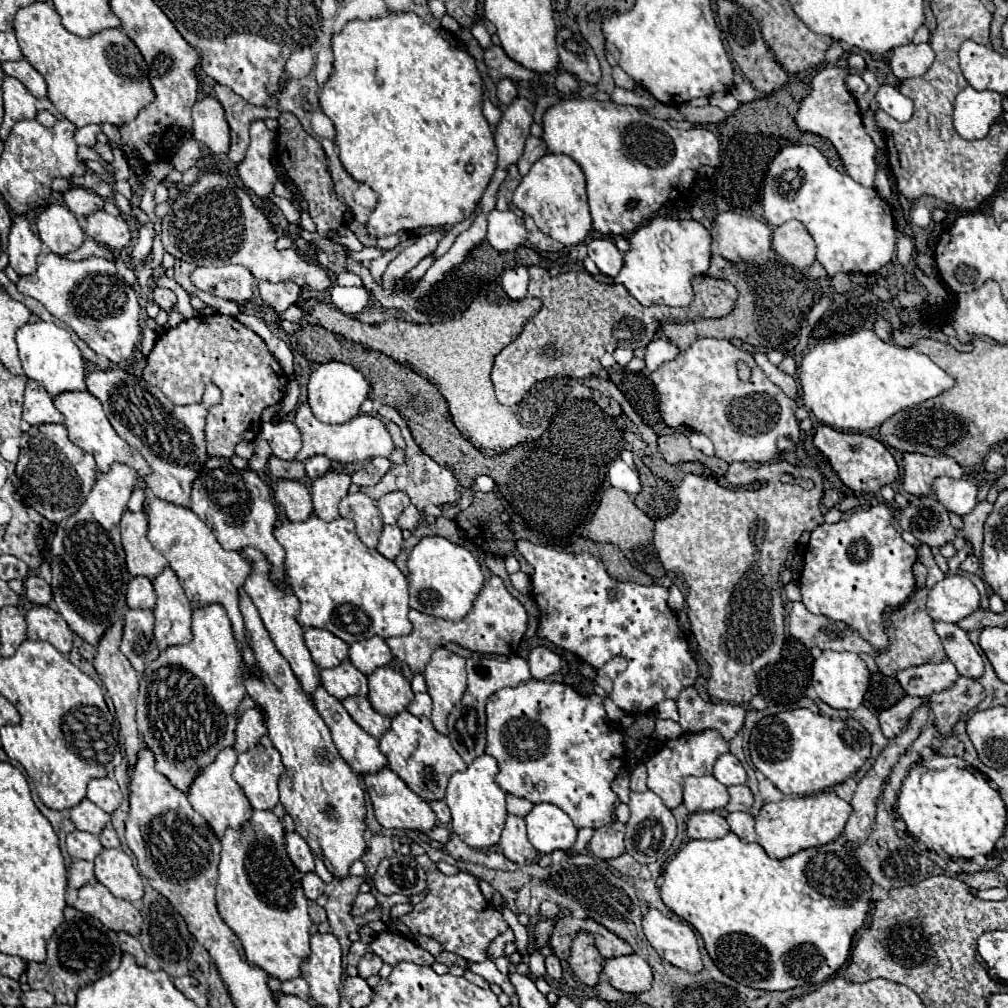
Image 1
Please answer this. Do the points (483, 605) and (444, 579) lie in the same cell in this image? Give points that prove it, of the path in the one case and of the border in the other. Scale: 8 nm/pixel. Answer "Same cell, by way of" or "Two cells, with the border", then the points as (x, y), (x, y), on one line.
Two cells, with the border (425, 614), (453, 621), (465, 618), (468, 612), (471, 612), (474, 600), (478, 597), (485, 582)

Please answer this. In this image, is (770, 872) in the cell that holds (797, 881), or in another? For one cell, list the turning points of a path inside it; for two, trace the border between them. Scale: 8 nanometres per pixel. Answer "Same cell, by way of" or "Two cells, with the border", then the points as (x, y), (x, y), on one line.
Same cell, by way of (783, 881)

